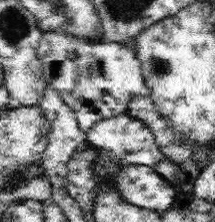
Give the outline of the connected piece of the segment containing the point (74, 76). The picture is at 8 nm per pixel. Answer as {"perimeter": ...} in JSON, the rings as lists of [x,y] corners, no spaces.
{"perimeter":[[[46,32],[42,34],[36,53],[42,62],[47,90],[61,96],[85,131],[103,118],[128,112],[135,99],[150,98],[151,92],[143,79],[142,66],[135,51],[115,41],[91,45]]]}

